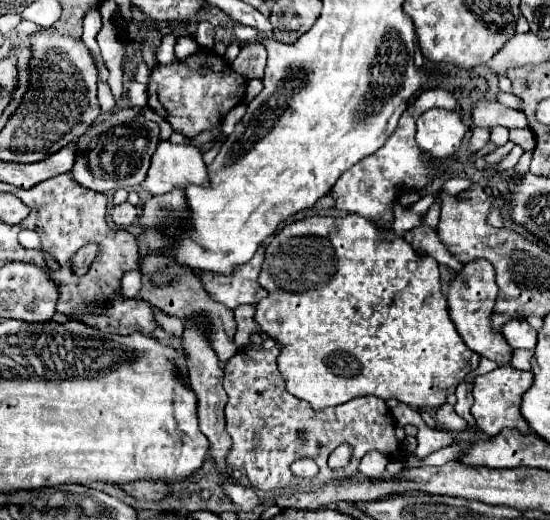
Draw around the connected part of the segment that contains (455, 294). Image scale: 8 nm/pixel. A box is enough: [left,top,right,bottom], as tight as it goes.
[447,259,513,365]

